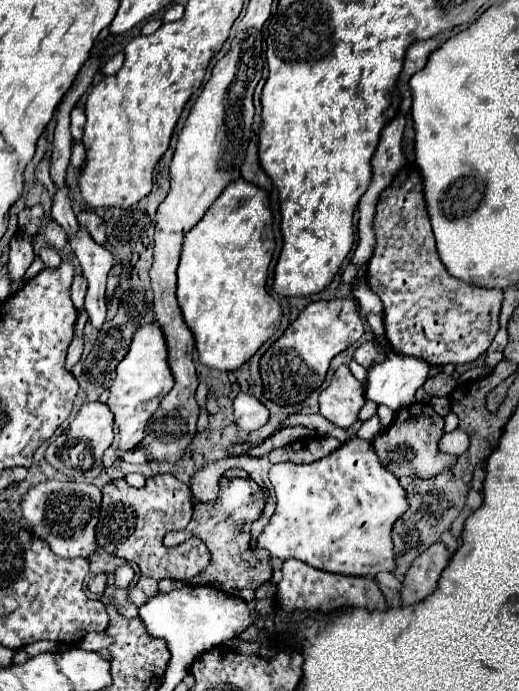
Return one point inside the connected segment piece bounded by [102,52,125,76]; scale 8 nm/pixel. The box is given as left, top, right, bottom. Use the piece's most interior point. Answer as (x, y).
(114, 64)

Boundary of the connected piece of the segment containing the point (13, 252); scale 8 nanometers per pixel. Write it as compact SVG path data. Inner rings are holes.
M17 232L11 238L9 248L11 248L9 250L9 264L7 264L9 266L9 276L15 278L15 282L19 282L19 286L21 286L23 274L35 258L35 250L33 250L31 240L23 232Z

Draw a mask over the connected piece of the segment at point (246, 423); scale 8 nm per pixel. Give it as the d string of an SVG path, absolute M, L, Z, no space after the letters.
M239 394L233 406L235 406L235 424L241 432L253 432L261 428L269 418L269 410L255 396Z

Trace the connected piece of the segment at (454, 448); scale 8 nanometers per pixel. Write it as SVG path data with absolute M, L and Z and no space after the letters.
M455 428L453 432L445 432L441 442L439 442L439 448L443 452L455 454L455 456L459 456L467 446L469 446L469 438L467 438L467 434L461 428Z

